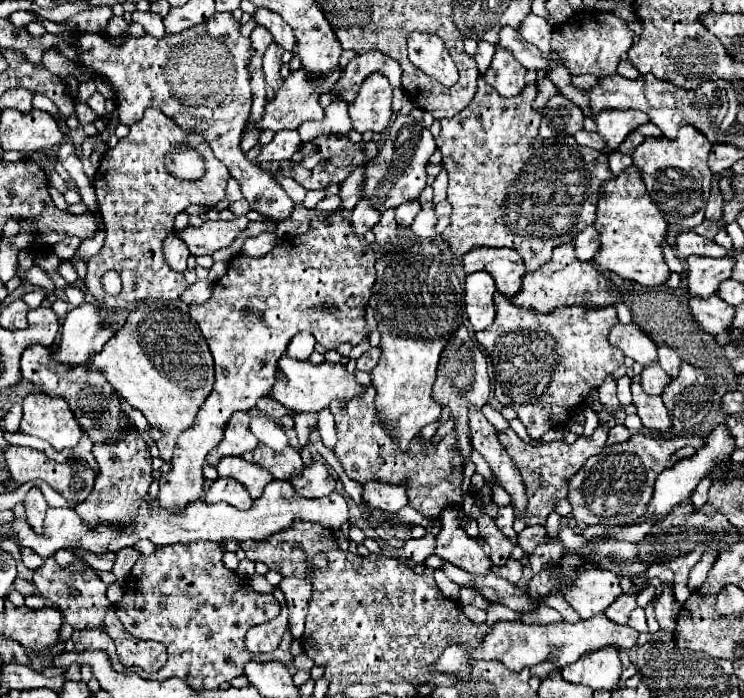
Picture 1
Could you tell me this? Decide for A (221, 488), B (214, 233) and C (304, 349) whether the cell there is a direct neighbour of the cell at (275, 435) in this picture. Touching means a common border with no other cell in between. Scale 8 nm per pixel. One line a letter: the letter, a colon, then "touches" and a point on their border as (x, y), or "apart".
A: apart
B: apart
C: apart

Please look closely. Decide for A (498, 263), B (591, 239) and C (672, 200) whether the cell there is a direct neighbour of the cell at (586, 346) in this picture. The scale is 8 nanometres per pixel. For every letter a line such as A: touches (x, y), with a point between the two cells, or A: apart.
A: touches (502, 293)
B: apart
C: apart

